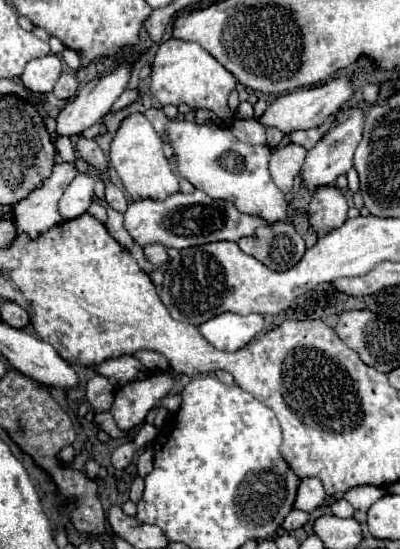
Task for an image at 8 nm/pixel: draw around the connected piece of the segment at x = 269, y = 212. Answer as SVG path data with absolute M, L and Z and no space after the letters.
M149 108L145 112L147 120L159 130L167 130L173 150L177 154L177 170L183 178L187 178L195 188L203 190L215 200L233 202L235 208L243 214L259 216L269 224L277 220L289 220L289 204L285 194L275 186L269 174L269 146L253 146L237 140L227 128L219 126L197 126L195 122L171 122L159 118L155 122L155 114L163 114L163 110Z

